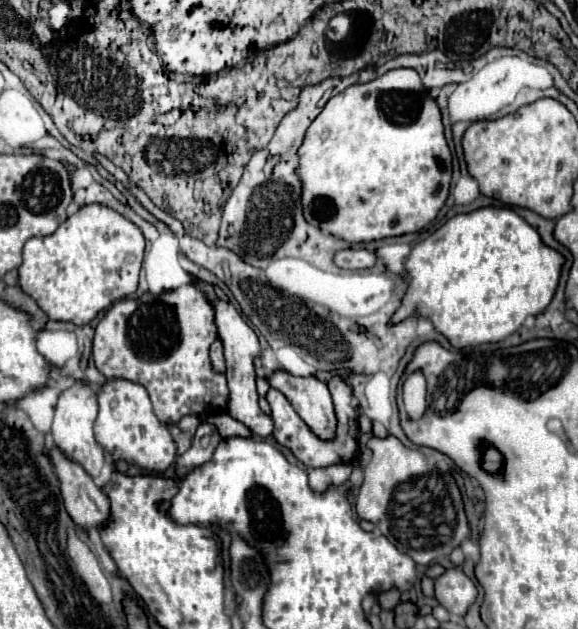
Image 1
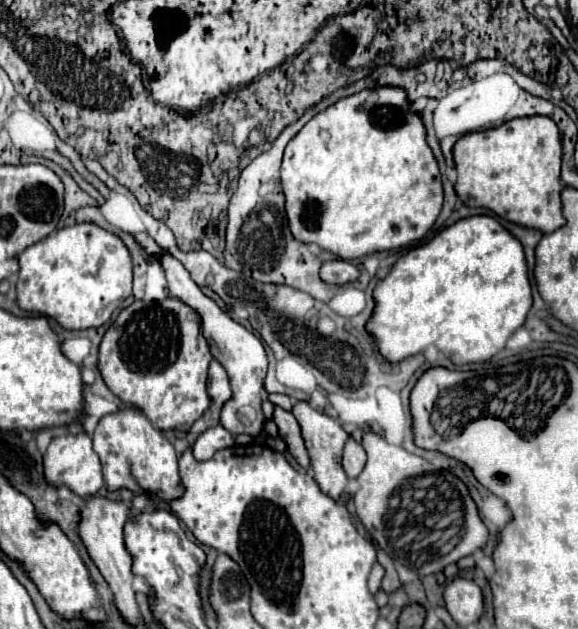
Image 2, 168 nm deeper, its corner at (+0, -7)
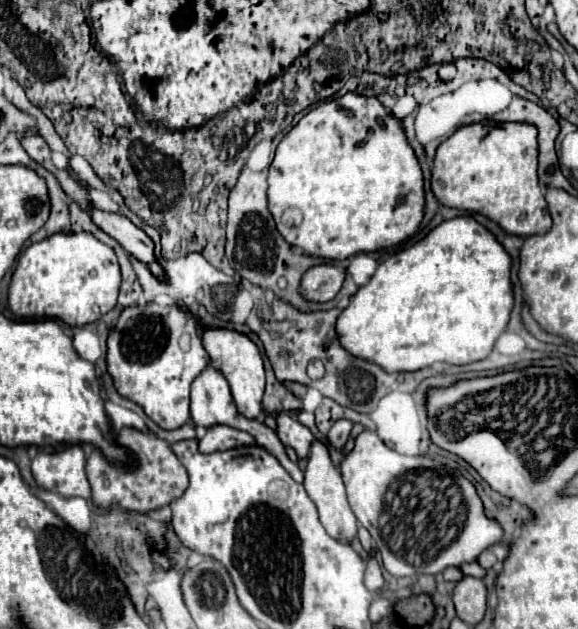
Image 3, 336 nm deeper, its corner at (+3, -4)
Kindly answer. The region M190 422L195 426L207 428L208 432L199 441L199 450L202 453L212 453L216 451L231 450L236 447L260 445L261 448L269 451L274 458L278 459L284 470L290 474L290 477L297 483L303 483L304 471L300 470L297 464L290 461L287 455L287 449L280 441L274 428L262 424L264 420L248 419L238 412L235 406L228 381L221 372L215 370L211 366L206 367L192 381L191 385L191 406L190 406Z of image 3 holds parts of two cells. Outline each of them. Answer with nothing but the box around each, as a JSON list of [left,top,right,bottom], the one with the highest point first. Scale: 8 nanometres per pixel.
[[190,366,304,484],[199,426,257,453]]

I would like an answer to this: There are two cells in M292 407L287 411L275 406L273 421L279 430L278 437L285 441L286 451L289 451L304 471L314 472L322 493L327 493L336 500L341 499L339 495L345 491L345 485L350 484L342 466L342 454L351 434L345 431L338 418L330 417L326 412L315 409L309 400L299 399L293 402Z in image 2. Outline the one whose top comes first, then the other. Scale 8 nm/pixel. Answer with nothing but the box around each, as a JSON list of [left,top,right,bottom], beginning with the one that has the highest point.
[[292,399,350,500],[273,406,310,471]]

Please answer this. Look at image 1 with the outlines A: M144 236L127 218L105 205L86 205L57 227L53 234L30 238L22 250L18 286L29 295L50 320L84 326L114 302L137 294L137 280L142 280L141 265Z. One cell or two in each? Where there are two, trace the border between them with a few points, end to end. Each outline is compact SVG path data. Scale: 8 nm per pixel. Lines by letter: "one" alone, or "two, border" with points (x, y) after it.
A: one

